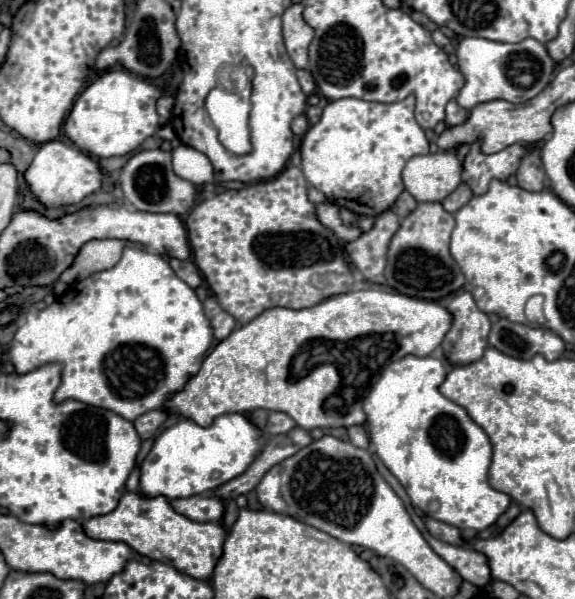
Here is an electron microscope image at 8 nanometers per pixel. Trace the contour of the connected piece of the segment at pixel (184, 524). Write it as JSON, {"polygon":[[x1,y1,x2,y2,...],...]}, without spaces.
{"polygon":[[125,491,119,499,119,505,107,513,97,515,83,523,85,531,93,539,105,541,123,541,131,545,141,555,167,563,177,571,207,581,213,575,215,563,223,555,223,541,225,541,225,527,221,523,197,523,173,511,165,497,143,497,139,493]]}

